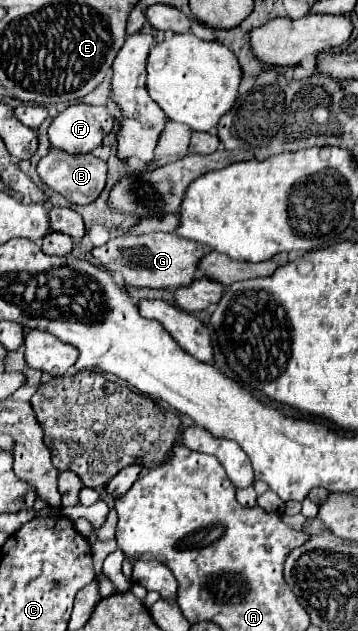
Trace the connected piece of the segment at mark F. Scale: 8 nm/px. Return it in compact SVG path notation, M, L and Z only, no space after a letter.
M73 104L51 122L49 142L69 154L89 154L101 146L103 136L111 128L113 116L107 106Z

